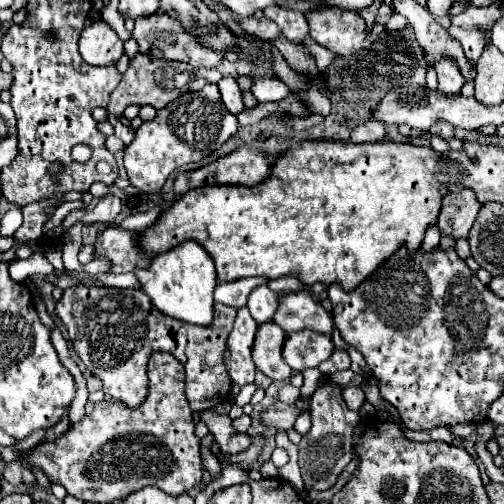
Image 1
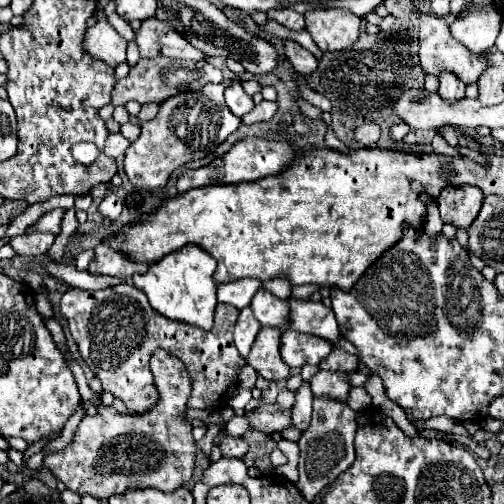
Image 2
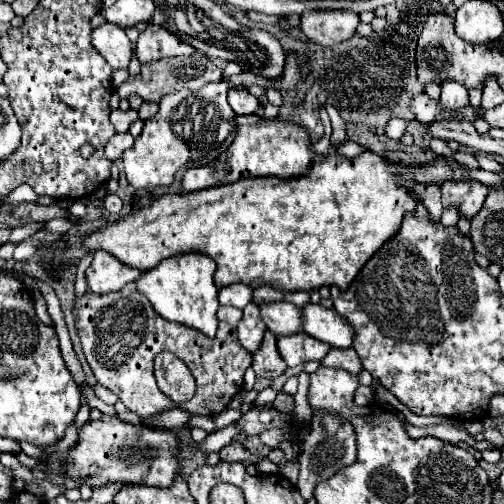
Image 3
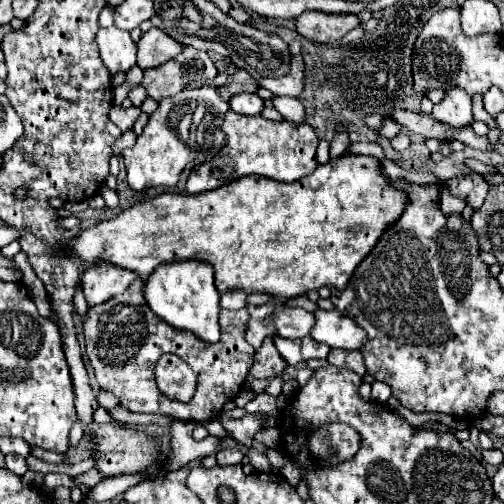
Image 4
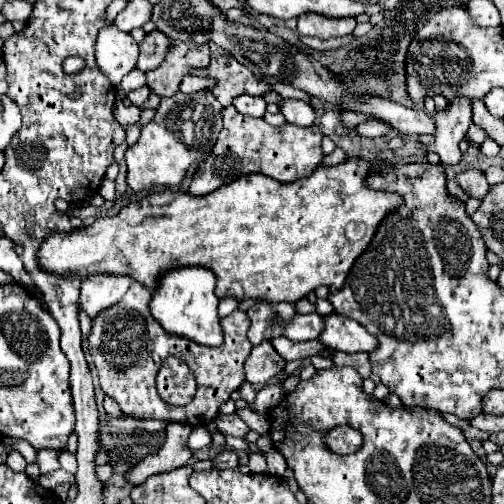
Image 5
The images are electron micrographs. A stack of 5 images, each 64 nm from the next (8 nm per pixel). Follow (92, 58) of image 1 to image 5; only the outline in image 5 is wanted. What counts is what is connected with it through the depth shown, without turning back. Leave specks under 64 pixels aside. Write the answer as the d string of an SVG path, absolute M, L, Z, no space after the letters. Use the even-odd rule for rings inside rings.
M116 26L100 30L96 40L96 64L114 86L118 86L122 78L134 70L136 60L138 44L128 32L120 32Z

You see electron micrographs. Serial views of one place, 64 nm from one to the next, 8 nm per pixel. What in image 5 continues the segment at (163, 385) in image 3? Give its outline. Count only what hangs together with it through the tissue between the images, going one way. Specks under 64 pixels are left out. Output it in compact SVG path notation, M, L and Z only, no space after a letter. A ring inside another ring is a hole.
M174 356L164 360L157 374L156 387L160 397L174 406L189 404L196 394L196 380L192 370Z

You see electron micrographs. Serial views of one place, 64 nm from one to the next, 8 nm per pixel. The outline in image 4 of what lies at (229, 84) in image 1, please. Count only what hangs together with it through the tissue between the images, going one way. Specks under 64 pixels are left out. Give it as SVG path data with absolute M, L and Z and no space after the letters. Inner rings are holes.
M236 94L230 100L230 108L240 114L248 116L260 116L264 110L264 102L258 94Z

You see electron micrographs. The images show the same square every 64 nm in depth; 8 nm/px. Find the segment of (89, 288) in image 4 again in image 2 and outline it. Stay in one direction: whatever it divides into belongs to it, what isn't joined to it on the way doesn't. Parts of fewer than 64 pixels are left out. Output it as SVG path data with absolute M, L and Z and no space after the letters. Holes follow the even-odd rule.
M100 242L94 248L94 262L90 262L88 272L94 276L112 276L128 280L132 274L144 274L148 270L148 264L136 264L128 260L124 254L116 252L114 248L108 248L106 242Z

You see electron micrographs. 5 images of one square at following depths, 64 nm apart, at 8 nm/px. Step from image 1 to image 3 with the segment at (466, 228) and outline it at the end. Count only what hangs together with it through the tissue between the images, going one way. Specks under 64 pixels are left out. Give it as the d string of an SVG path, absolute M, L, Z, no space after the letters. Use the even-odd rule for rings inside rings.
M448 180L442 184L442 204L450 206L456 204L462 216L472 218L484 204L488 194L488 186L478 180Z

